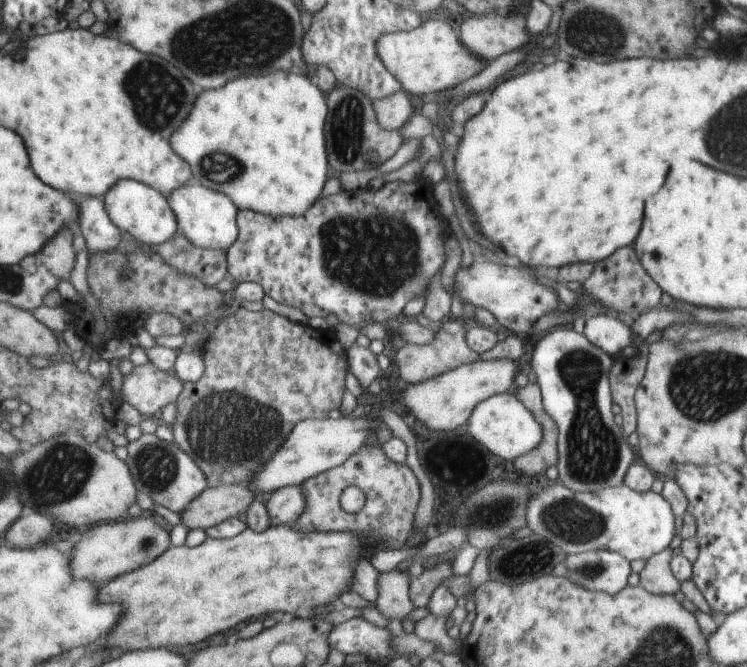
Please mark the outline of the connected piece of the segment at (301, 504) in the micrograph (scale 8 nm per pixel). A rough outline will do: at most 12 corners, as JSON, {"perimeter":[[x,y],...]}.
{"perimeter":[[301,485],[266,502],[270,526],[294,525],[306,508]]}

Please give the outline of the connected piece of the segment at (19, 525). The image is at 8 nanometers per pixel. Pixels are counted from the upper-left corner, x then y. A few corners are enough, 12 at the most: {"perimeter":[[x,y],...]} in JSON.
{"perimeter":[[27,510],[7,528],[12,546],[26,548],[52,534],[52,518]]}

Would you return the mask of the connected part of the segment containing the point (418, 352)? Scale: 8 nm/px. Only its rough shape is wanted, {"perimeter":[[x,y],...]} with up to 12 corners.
{"perimeter":[[444,319],[430,344],[396,352],[400,382],[440,376],[480,355],[464,319]]}

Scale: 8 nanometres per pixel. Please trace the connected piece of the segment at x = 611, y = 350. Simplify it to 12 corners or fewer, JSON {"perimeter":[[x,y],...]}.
{"perimeter":[[612,312],[587,316],[583,335],[611,357],[634,342]]}

